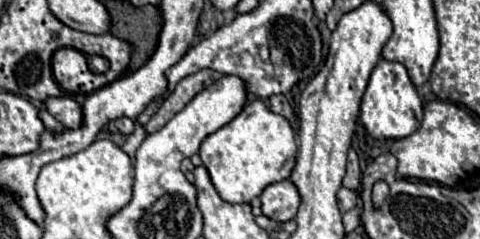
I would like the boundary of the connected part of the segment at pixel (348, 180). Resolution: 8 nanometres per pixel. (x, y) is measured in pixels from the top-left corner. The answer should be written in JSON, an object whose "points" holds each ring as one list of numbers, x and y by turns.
{"points":[[351,148,349,150,349,162,347,162,347,174,343,178,343,186,351,190,359,190,361,186,361,168,359,168,359,158,357,152]]}

